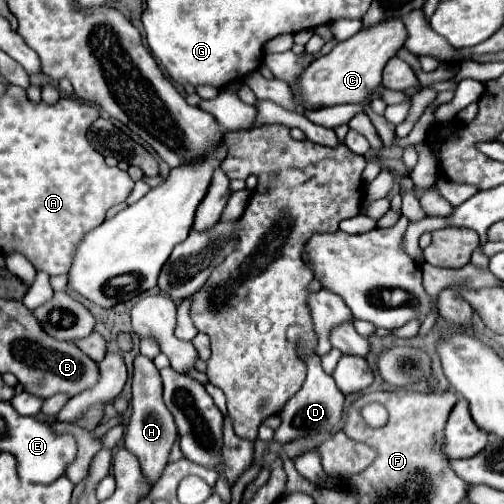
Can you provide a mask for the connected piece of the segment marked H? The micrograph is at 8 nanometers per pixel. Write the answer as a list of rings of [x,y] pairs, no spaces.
[[[137,355],[135,359],[135,371],[133,371],[133,413],[129,419],[129,425],[125,429],[125,447],[131,449],[139,457],[141,471],[147,479],[149,485],[155,485],[157,479],[161,477],[165,465],[169,463],[169,453],[171,447],[177,439],[177,427],[173,421],[171,411],[163,403],[163,385],[161,385],[161,375],[155,363],[143,355]]]

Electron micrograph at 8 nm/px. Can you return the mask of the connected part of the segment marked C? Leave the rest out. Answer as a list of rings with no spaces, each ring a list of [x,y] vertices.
[[[393,17],[389,21],[381,21],[371,27],[365,27],[353,37],[349,37],[347,41],[337,43],[329,55],[315,59],[305,69],[305,75],[301,77],[303,99],[297,99],[297,103],[301,105],[301,109],[321,109],[321,107],[333,107],[333,105],[343,105],[343,103],[363,103],[365,113],[371,117],[383,143],[387,147],[395,145],[395,125],[391,125],[385,117],[375,115],[367,103],[367,97],[381,83],[383,67],[387,65],[391,57],[397,55],[405,39],[407,39],[407,29],[405,29],[403,19]]]

